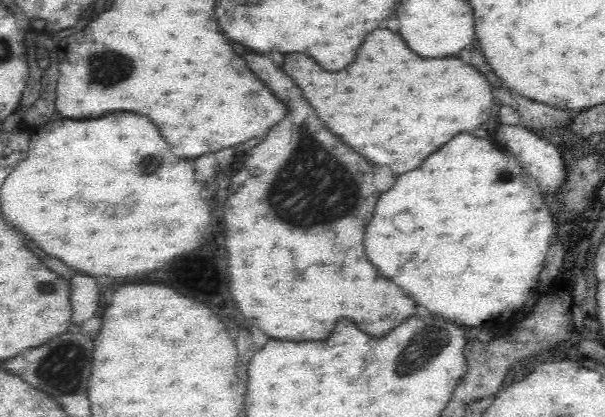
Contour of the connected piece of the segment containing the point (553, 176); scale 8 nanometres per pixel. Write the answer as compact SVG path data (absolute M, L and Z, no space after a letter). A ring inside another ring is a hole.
M521 124L501 125L490 138L517 157L520 164L528 171L528 174L535 179L544 197L557 197L561 193L561 187L567 181L567 166L563 162L559 147L552 145L545 138L539 138Z

